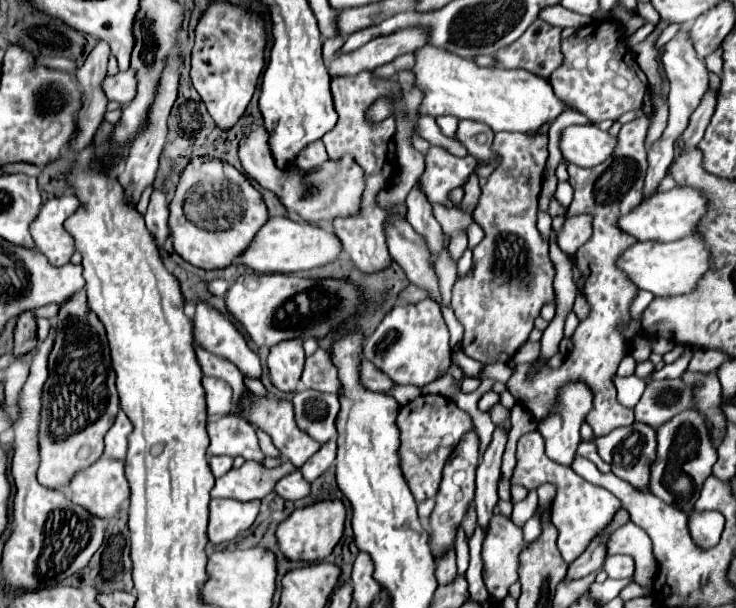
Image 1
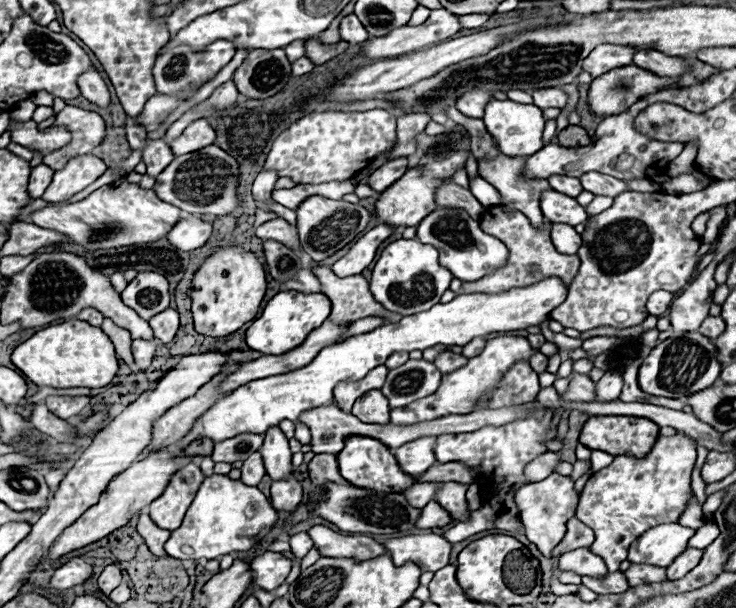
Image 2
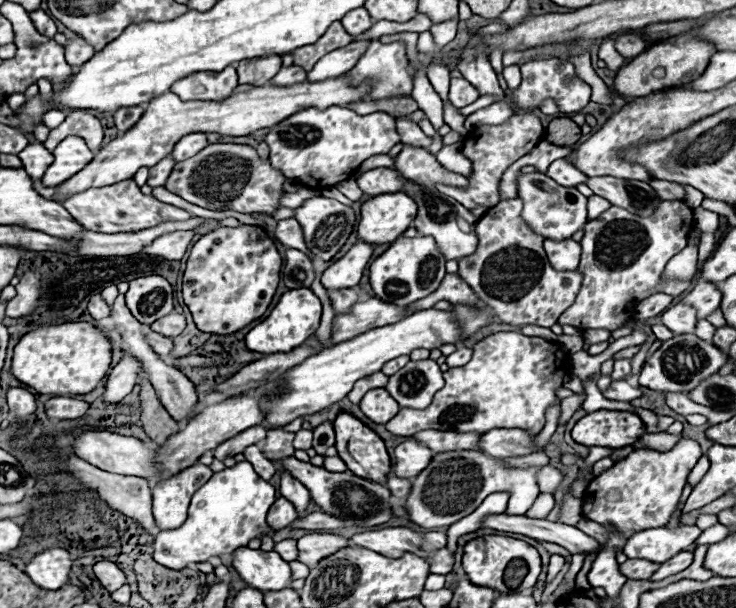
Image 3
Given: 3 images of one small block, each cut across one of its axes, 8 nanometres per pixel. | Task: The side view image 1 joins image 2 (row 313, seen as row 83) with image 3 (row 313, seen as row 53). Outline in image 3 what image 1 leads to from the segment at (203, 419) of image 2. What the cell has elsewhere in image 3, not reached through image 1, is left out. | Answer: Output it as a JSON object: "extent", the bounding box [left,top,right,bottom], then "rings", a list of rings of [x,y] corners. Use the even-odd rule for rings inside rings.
{"extent":[262,310,462,426],"rings":[[[420,310],[412,314],[410,318],[404,318],[396,324],[372,328],[364,334],[358,334],[350,340],[344,340],[330,350],[322,350],[316,356],[310,356],[300,366],[294,366],[292,370],[282,376],[282,380],[288,384],[286,394],[282,392],[278,398],[270,398],[262,404],[262,410],[266,410],[266,424],[272,426],[286,426],[294,418],[316,414],[330,404],[342,400],[354,386],[356,380],[370,376],[374,372],[380,372],[382,366],[398,356],[410,354],[416,348],[440,348],[442,344],[456,344],[462,340],[458,324],[454,322],[454,316],[450,310]]]}

